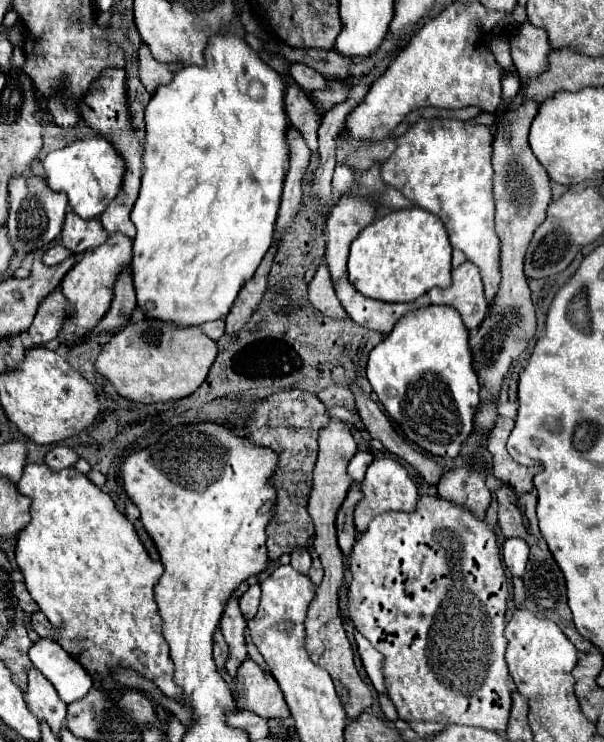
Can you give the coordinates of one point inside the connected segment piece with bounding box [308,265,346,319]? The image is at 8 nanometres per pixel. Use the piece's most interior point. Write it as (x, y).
(321, 293)

